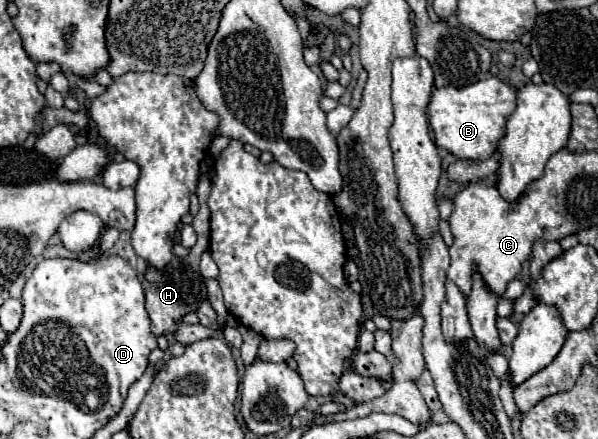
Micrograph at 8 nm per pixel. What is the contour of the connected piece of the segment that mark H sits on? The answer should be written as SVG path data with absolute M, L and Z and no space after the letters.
M212 153L206 157L204 165L202 165L202 175L200 175L200 183L198 183L198 199L200 199L200 211L194 217L194 231L198 235L196 245L192 247L192 251L186 257L174 257L170 261L170 265L166 265L164 269L156 269L156 267L148 267L142 279L142 287L146 293L146 311L150 315L152 321L152 333L154 335L164 335L164 333L172 333L176 329L176 321L180 321L186 313L196 311L200 307L202 301L206 301L206 285L204 285L204 277L198 271L198 263L204 251L208 251L208 235L210 235L210 213L208 213L208 195L210 195L210 181L208 181L208 171L212 167Z

